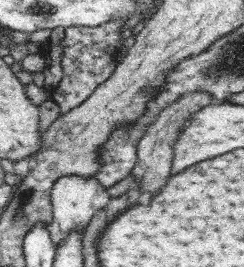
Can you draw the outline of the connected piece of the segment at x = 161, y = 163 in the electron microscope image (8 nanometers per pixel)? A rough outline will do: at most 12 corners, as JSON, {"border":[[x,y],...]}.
{"border":[[180,97],[156,117],[137,148],[132,173],[158,193],[172,159],[170,143],[191,113],[214,101]]}

